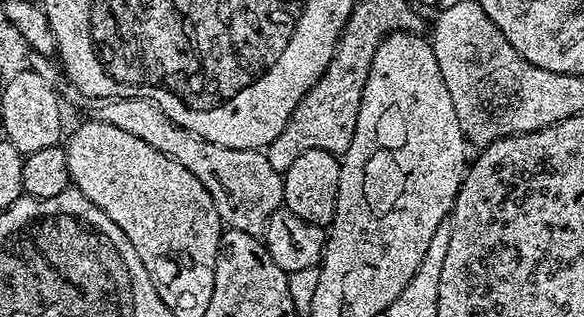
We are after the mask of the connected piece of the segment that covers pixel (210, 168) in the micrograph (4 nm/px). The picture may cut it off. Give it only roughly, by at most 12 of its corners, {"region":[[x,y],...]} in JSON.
{"region":[[140,97],[98,120],[181,163],[226,228],[256,235],[283,205],[266,152],[213,143]]}

